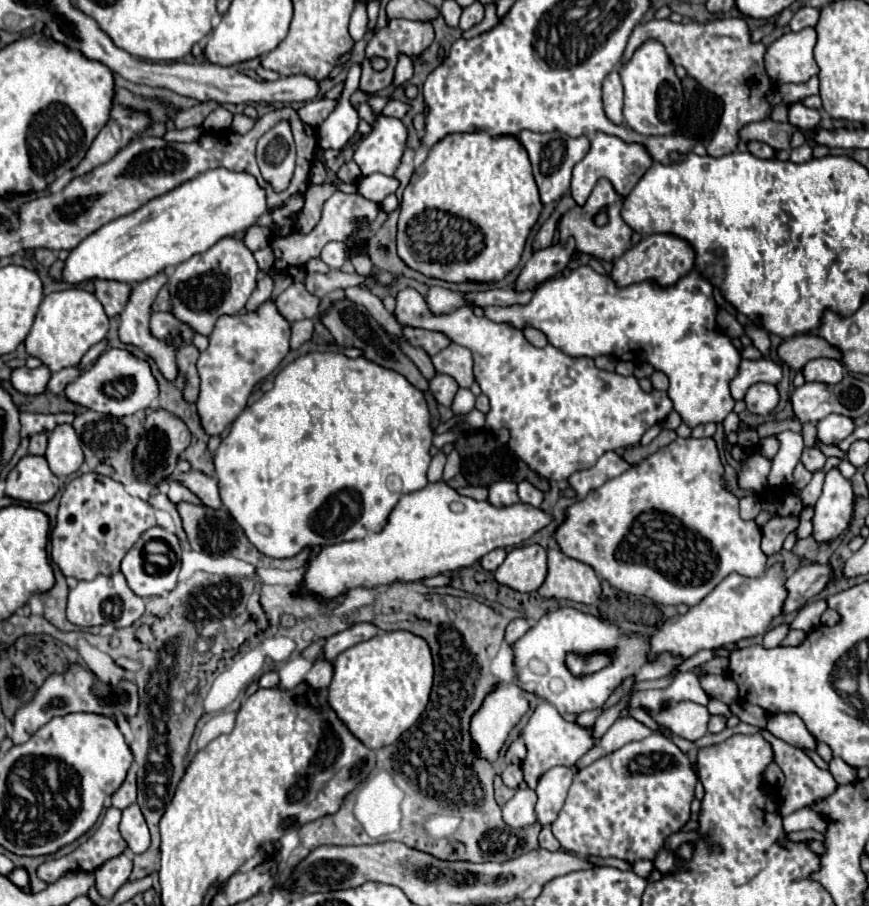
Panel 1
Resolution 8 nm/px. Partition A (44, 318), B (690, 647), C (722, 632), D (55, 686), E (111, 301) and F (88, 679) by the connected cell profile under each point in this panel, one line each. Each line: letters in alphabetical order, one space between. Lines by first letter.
A
B C
D F
E

